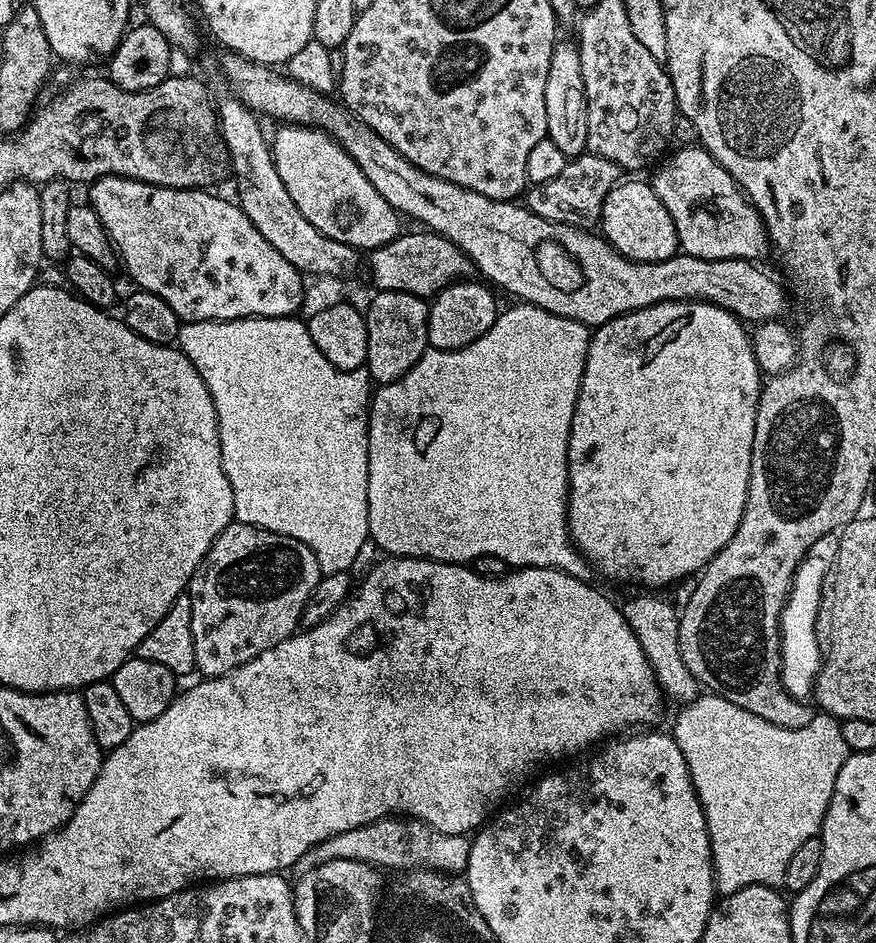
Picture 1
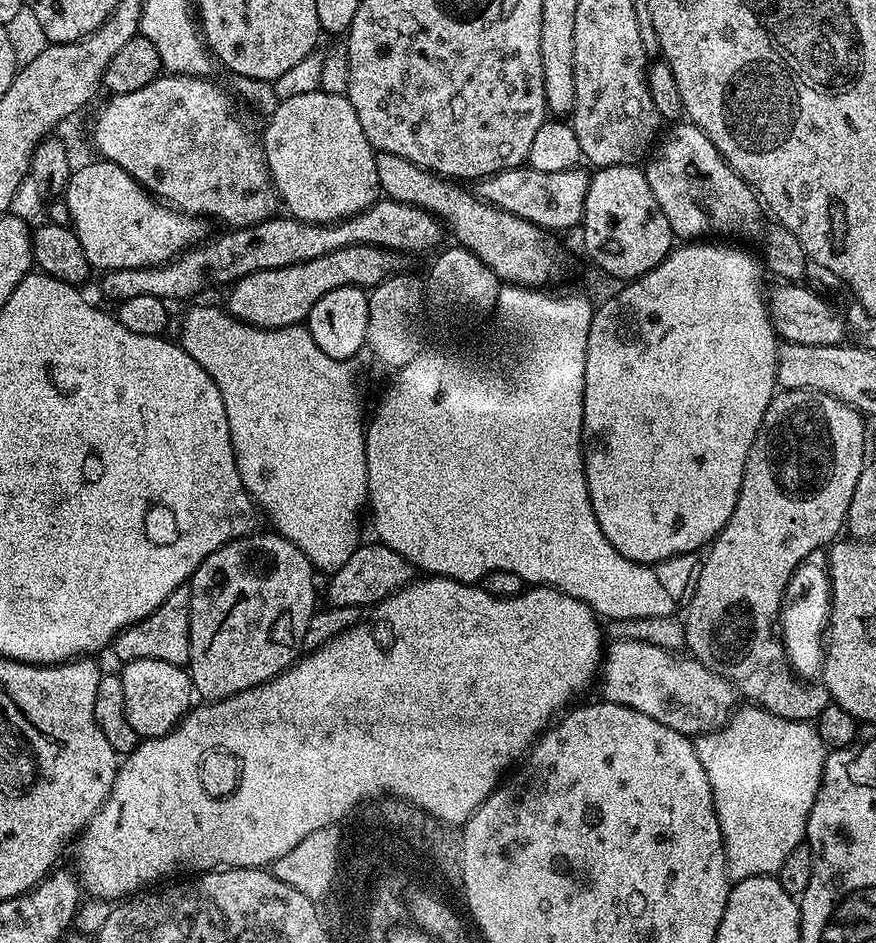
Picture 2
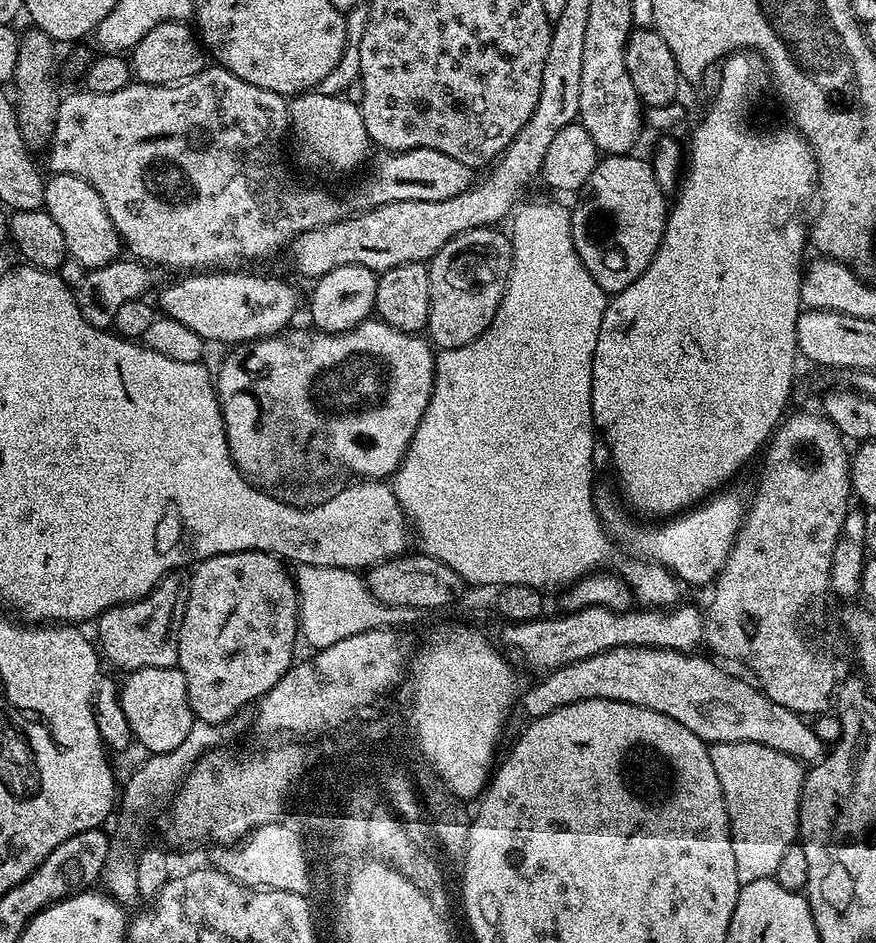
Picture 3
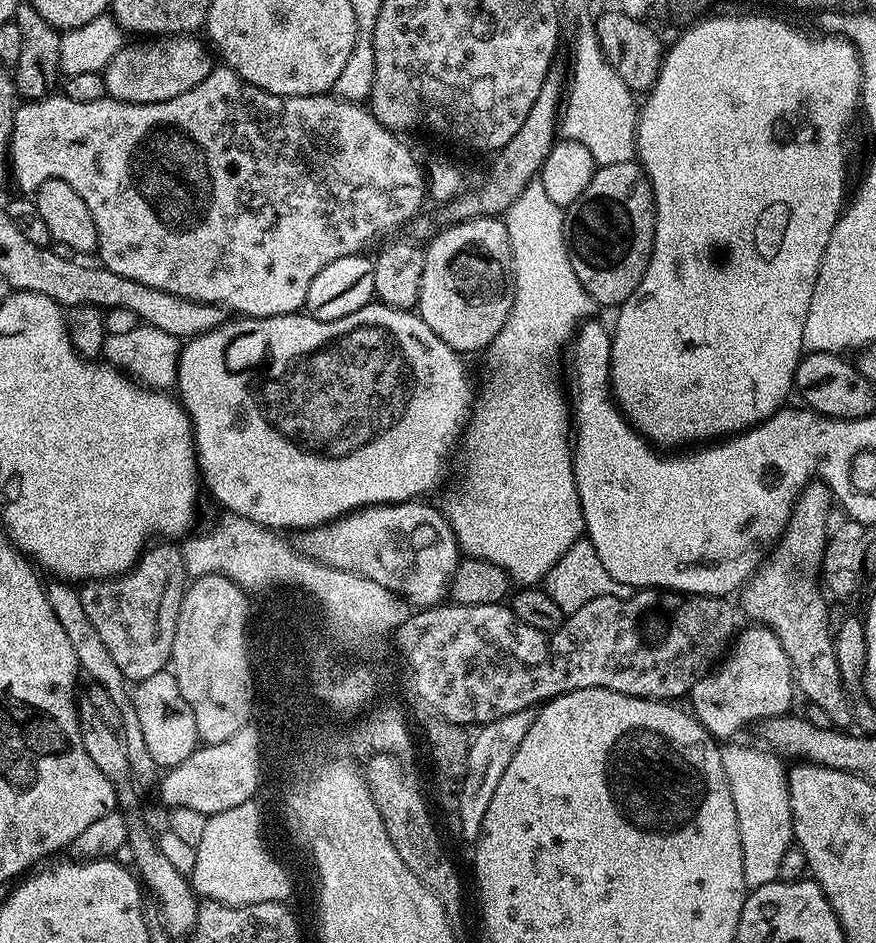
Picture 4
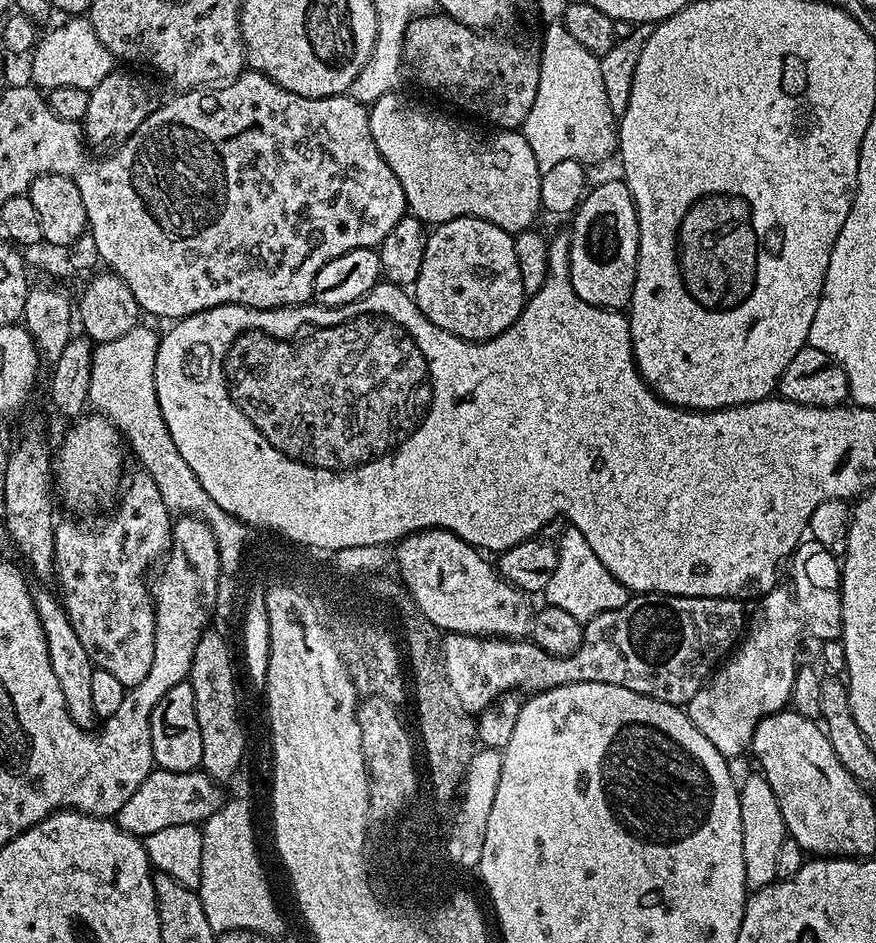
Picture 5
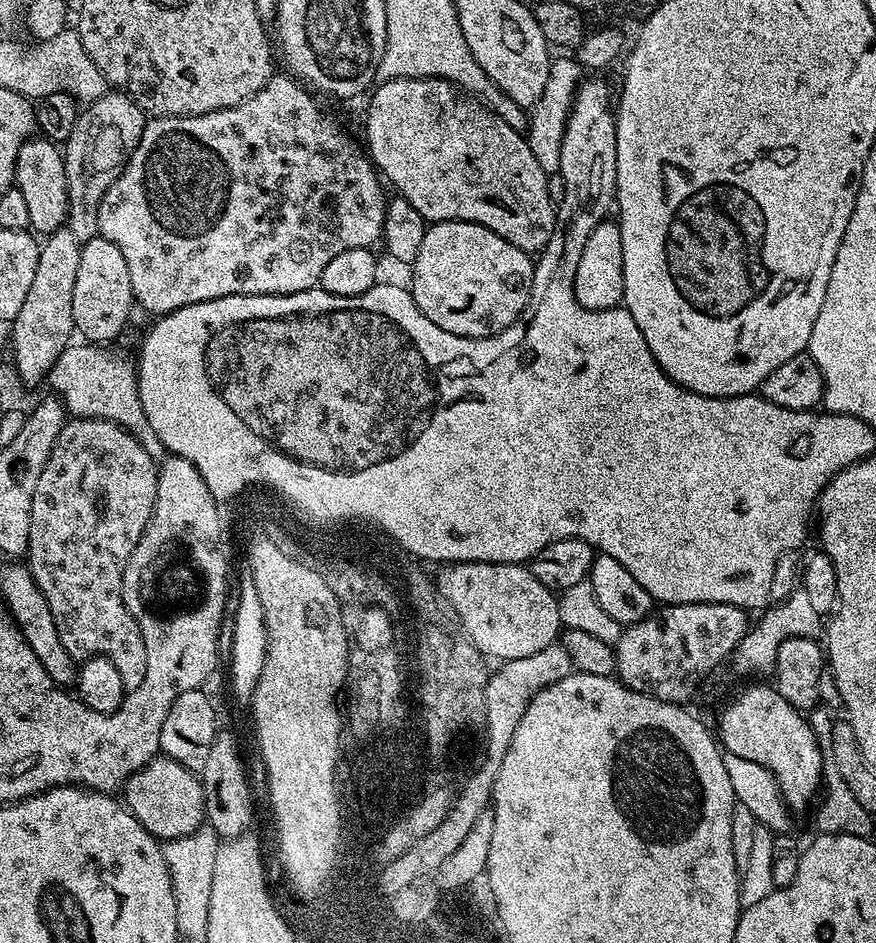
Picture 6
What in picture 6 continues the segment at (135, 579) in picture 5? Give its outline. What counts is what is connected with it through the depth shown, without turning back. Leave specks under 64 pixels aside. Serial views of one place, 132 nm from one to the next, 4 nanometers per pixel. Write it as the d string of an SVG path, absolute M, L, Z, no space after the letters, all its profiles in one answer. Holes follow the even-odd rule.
M72 418L58 434L50 458L42 474L38 474L38 486L34 486L30 506L26 563L38 590L42 590L46 598L46 606L50 606L62 646L66 646L77 662L92 656L105 656L114 662L125 693L138 690L142 678L146 678L146 642L142 630L138 630L138 622L134 622L130 610L126 610L122 574L152 517L157 471L157 461L146 454L136 437L113 420Z

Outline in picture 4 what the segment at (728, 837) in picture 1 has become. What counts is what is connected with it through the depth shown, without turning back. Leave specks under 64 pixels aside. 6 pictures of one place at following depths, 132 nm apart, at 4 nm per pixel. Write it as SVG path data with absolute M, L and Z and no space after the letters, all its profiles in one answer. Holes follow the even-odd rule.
M725 743L720 748L720 757L734 798L734 810L738 814L742 870L749 889L754 889L780 880L778 865L782 863L782 854L794 844L788 773L785 761L779 755L763 747L747 748L736 743Z

